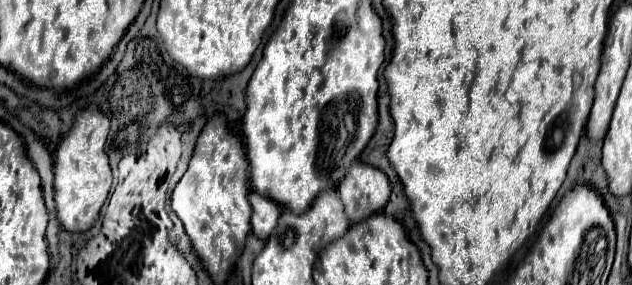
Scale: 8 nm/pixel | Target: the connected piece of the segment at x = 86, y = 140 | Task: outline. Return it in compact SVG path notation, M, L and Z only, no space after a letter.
M96 109L82 111L70 133L60 141L54 159L54 199L58 209L58 223L66 231L88 231L110 193L112 171L108 165L108 155L104 153L106 137L110 129L110 119L106 119Z

